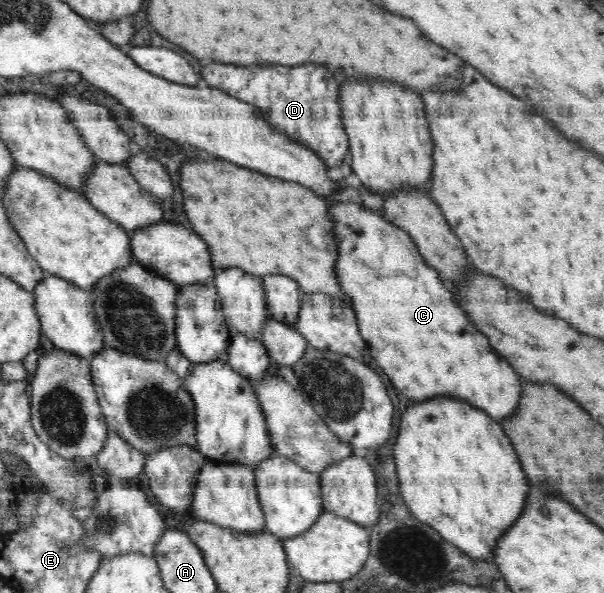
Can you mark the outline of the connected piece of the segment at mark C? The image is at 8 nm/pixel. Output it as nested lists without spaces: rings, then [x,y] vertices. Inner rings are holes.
[[[337,203],[329,207],[329,213],[335,219],[335,225],[332,221],[332,235],[337,245],[337,256],[335,262],[336,280],[339,281],[340,288],[345,297],[348,297],[352,303],[352,308],[356,313],[356,320],[359,326],[360,334],[364,339],[364,343],[368,347],[371,357],[377,361],[380,369],[387,373],[387,377],[391,379],[391,383],[395,385],[395,389],[399,389],[409,401],[423,401],[423,397],[433,397],[433,395],[453,395],[455,398],[462,399],[464,402],[475,405],[477,409],[487,409],[487,413],[494,419],[495,422],[501,423],[503,419],[508,418],[509,413],[515,411],[515,405],[519,403],[519,385],[517,381],[516,371],[509,365],[505,358],[498,355],[498,353],[490,346],[490,341],[486,335],[483,335],[469,320],[466,313],[461,309],[454,300],[451,290],[444,285],[444,281],[439,278],[437,270],[427,265],[423,260],[423,256],[419,253],[415,242],[411,236],[407,234],[406,230],[399,228],[394,223],[387,223],[379,213],[365,209],[357,203]]]

